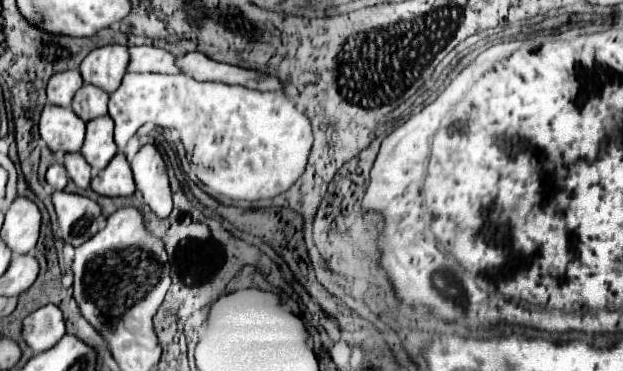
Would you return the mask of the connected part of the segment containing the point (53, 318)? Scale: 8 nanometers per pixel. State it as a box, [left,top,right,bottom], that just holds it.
[23,304,65,354]

